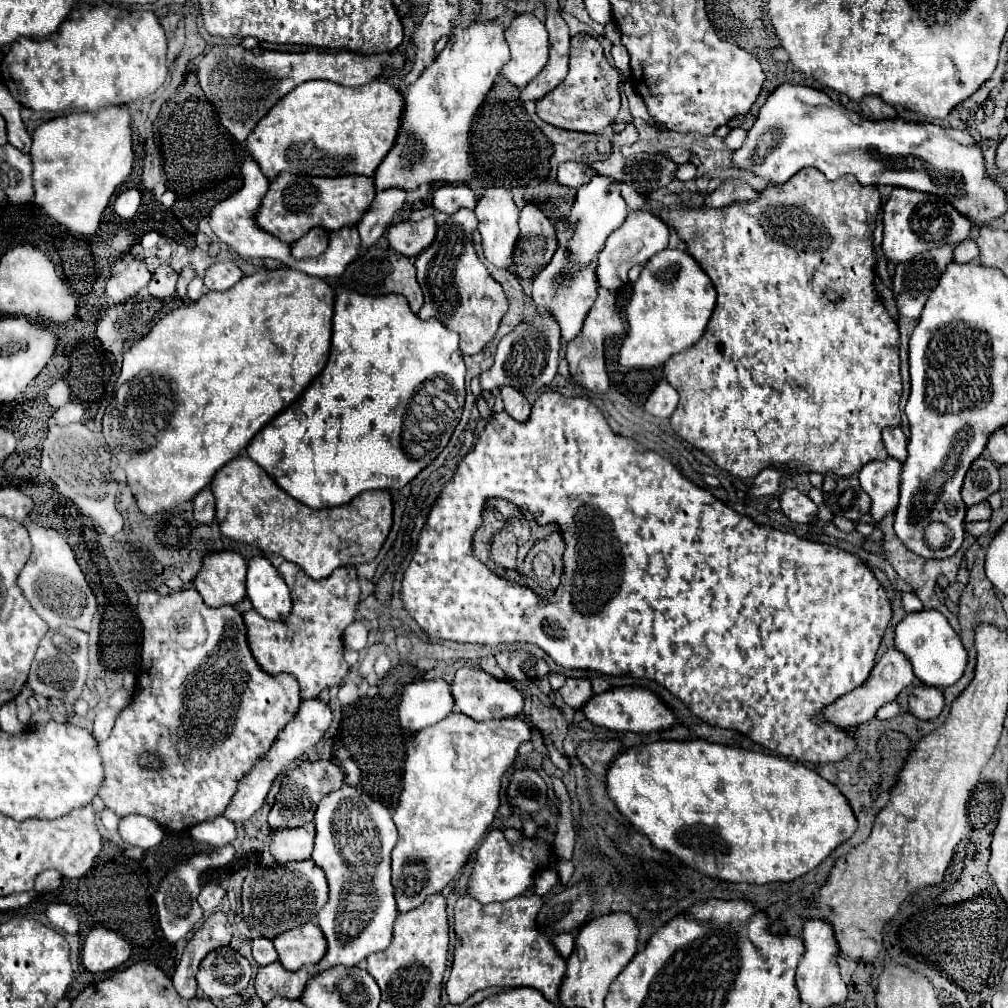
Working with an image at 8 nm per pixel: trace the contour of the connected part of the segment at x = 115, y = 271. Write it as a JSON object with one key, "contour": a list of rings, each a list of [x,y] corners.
{"contour":[[[120,258],[112,266],[112,276],[106,282],[106,294],[116,302],[124,302],[126,298],[132,298],[140,294],[146,284],[150,282],[152,274],[146,268],[146,262],[140,258]]]}

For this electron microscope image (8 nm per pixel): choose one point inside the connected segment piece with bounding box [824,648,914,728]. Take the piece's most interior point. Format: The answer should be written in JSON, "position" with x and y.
{"position":[892,674]}

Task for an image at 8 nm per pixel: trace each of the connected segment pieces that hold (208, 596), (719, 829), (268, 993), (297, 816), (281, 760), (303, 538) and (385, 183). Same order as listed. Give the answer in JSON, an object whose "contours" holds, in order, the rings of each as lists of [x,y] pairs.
{"contours":[[[[216,550],[204,556],[202,568],[194,576],[194,588],[204,598],[206,606],[218,608],[226,604],[238,604],[246,596],[246,560],[234,550]]],[[[660,740],[646,744],[646,762],[638,762],[636,748],[624,750],[612,762],[606,786],[610,798],[628,822],[652,840],[658,850],[680,858],[692,870],[724,882],[772,884],[790,882],[814,870],[858,828],[848,798],[828,780],[802,764],[762,752],[696,740]]],[[[280,962],[262,966],[256,974],[254,980],[254,988],[258,998],[268,1004],[274,996],[282,996],[288,1000],[298,1000],[306,988],[310,974],[306,968],[300,968],[296,972],[288,972],[284,970],[284,966]]],[[[304,760],[298,766],[286,770],[284,776],[282,776],[280,792],[276,794],[274,806],[268,814],[270,828],[272,830],[276,830],[276,828],[296,828],[296,826],[304,826],[306,822],[312,822],[320,798],[324,794],[332,792],[332,790],[338,790],[342,784],[344,784],[344,772],[328,760],[316,760],[316,762],[306,762]]],[[[320,700],[302,702],[302,706],[298,708],[294,720],[288,722],[282,728],[282,732],[278,734],[276,742],[268,750],[268,754],[256,762],[256,766],[246,774],[246,778],[242,778],[238,782],[238,790],[236,790],[234,798],[230,800],[230,804],[228,804],[228,808],[224,810],[222,816],[228,818],[228,820],[232,820],[232,822],[244,822],[244,820],[248,820],[264,804],[264,798],[266,798],[266,794],[268,794],[274,778],[282,772],[282,768],[290,766],[294,760],[300,760],[304,756],[304,752],[312,750],[322,740],[322,736],[328,730],[330,722],[332,722],[332,712],[330,712],[328,704],[324,704]]],[[[246,454],[218,470],[212,480],[216,520],[222,534],[258,546],[264,554],[278,554],[298,564],[310,578],[330,576],[338,566],[358,566],[378,556],[392,528],[392,496],[386,490],[362,492],[340,508],[312,510],[280,490],[280,486]]],[[[472,22],[470,26],[460,28],[460,38],[450,36],[448,46],[436,56],[436,62],[422,72],[416,84],[406,86],[398,78],[388,78],[388,82],[396,84],[404,94],[406,112],[394,148],[376,170],[376,190],[386,190],[388,186],[414,190],[420,184],[460,184],[470,180],[470,174],[474,174],[474,170],[470,170],[468,154],[470,126],[476,110],[492,88],[494,78],[508,60],[510,50],[502,22]]]]}

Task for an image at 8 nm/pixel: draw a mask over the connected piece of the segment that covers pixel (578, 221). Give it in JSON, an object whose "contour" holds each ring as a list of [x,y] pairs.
{"contour":[[[594,176],[590,180],[590,184],[578,188],[576,202],[574,202],[572,212],[568,216],[568,224],[574,226],[574,232],[572,232],[572,238],[566,244],[566,250],[568,250],[570,258],[576,262],[578,272],[592,264],[594,256],[598,256],[604,250],[606,238],[622,226],[626,216],[628,216],[626,202],[620,196],[620,188],[618,188],[618,182],[614,178]]]}

